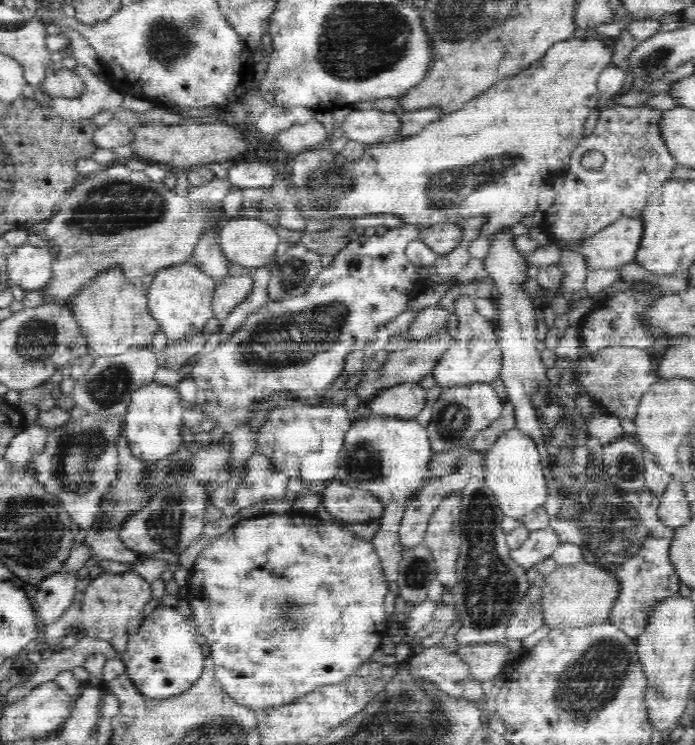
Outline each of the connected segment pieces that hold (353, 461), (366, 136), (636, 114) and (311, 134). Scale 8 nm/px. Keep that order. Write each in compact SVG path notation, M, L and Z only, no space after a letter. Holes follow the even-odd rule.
M370 414L353 421L346 434L342 451L338 453L334 480L350 488L370 491L385 505L412 498L420 480L428 476L433 456L429 430L416 418L386 417Z
M353 109L344 119L341 129L347 139L370 143L395 138L402 125L400 115L394 111Z
M650 102L636 108L615 104L600 112L594 130L588 136L582 136L571 150L562 188L553 202L554 208L544 213L539 224L548 234L550 242L582 244L622 216L641 216L651 194L660 184L670 180L679 166L662 132L664 116L666 111L650 107ZM588 150L598 150L604 154L605 162L598 170L580 164L581 157ZM556 212L568 212L574 216L558 216Z
M316 116L304 123L293 124L285 131L276 134L281 150L288 157L326 140L327 137L328 130L326 130L324 124L318 122Z

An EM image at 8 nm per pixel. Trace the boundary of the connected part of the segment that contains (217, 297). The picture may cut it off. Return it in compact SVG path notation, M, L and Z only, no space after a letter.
M228 274L216 279L216 290L212 300L212 309L216 319L224 319L237 305L240 305L253 289L253 278L250 274L241 276Z

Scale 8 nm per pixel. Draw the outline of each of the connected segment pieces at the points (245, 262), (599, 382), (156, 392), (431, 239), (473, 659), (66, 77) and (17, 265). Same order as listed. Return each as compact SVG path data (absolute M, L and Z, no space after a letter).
M258 218L225 219L218 245L229 262L253 270L274 264L281 243L276 229Z
M612 347L596 355L584 356L576 362L577 382L583 389L597 397L607 412L620 420L636 418L641 398L652 384L659 382L658 364L650 358L647 351L630 347Z
M153 383L136 389L125 416L122 418L122 434L126 436L131 456L146 464L152 464L156 460L175 454L183 440L197 440L197 435L186 434L185 423L183 422L183 410L180 394L177 389L168 386L161 386Z
M438 222L421 230L419 236L426 245L438 254L446 254L462 240L462 222Z
M499 640L459 644L457 652L467 660L472 676L482 681L504 673L504 664L509 661L512 653Z
M65 68L47 74L45 80L40 84L48 95L62 98L78 98L87 91L86 81L77 71L69 71Z
M25 242L14 248L7 255L6 273L12 284L20 286L24 291L36 292L44 290L52 280L55 254Z

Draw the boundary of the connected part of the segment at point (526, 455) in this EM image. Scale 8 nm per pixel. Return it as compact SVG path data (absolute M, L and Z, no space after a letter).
M517 426L504 430L494 445L485 454L484 471L489 488L496 495L503 514L512 518L521 518L535 508L544 506L549 488L542 466L542 457L538 445L531 436Z

